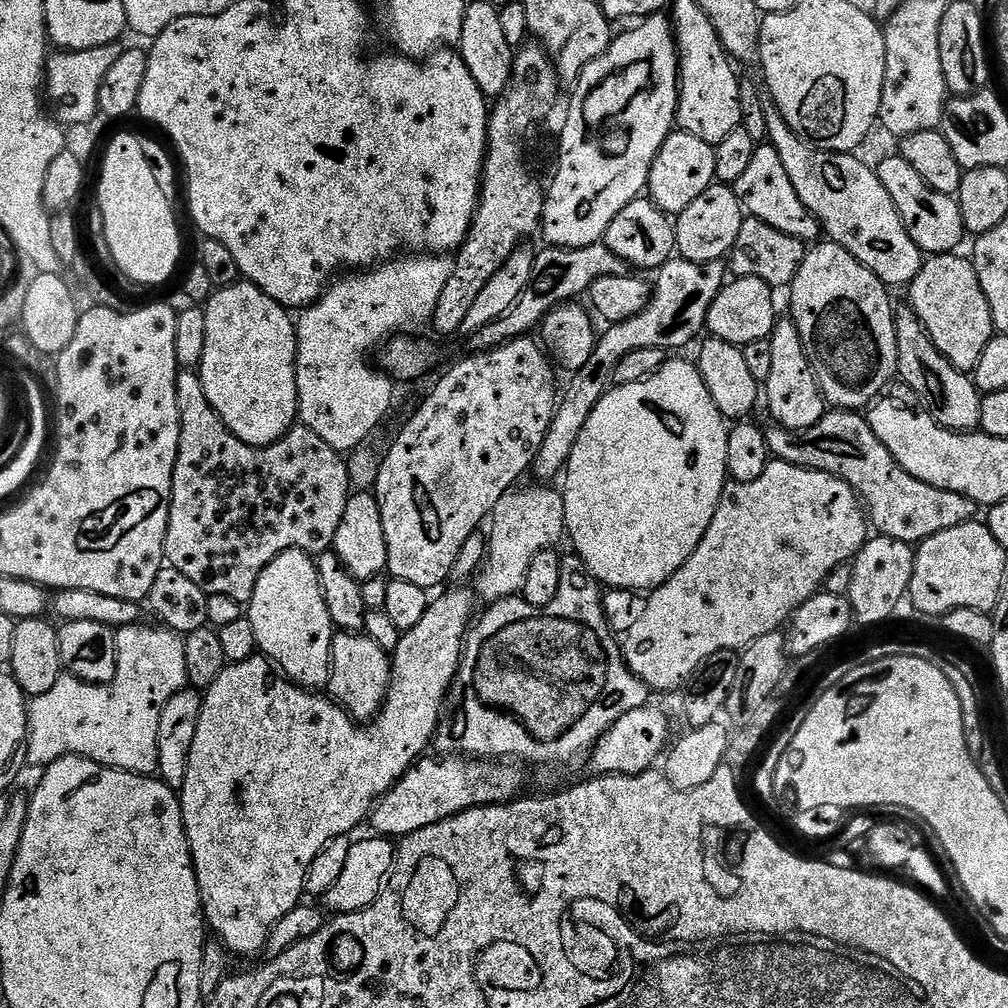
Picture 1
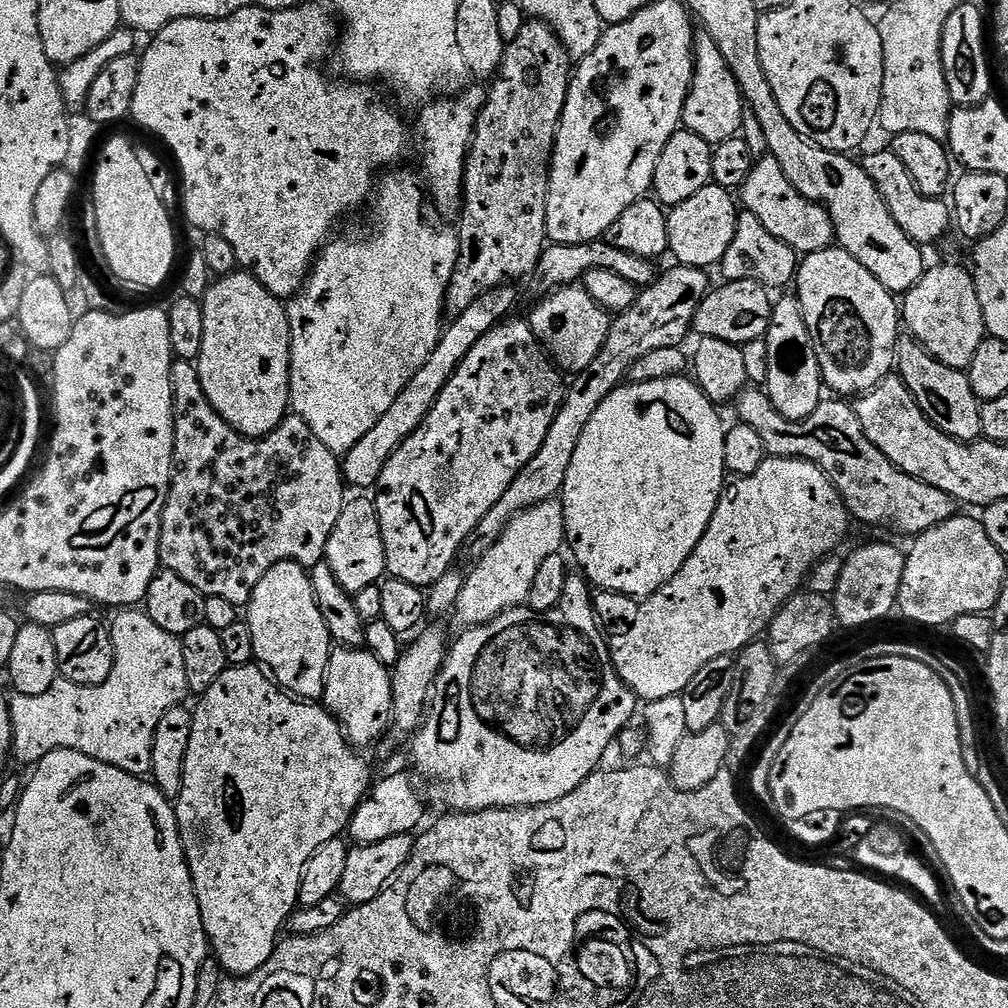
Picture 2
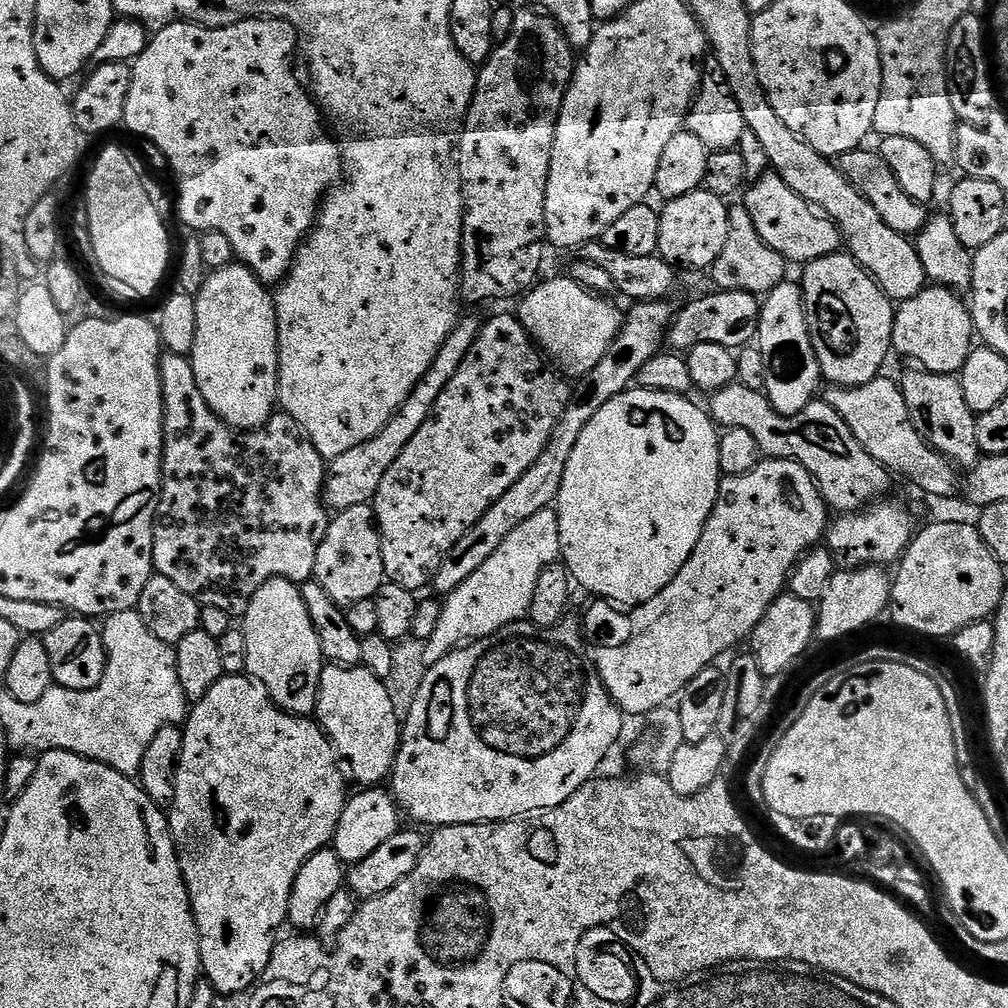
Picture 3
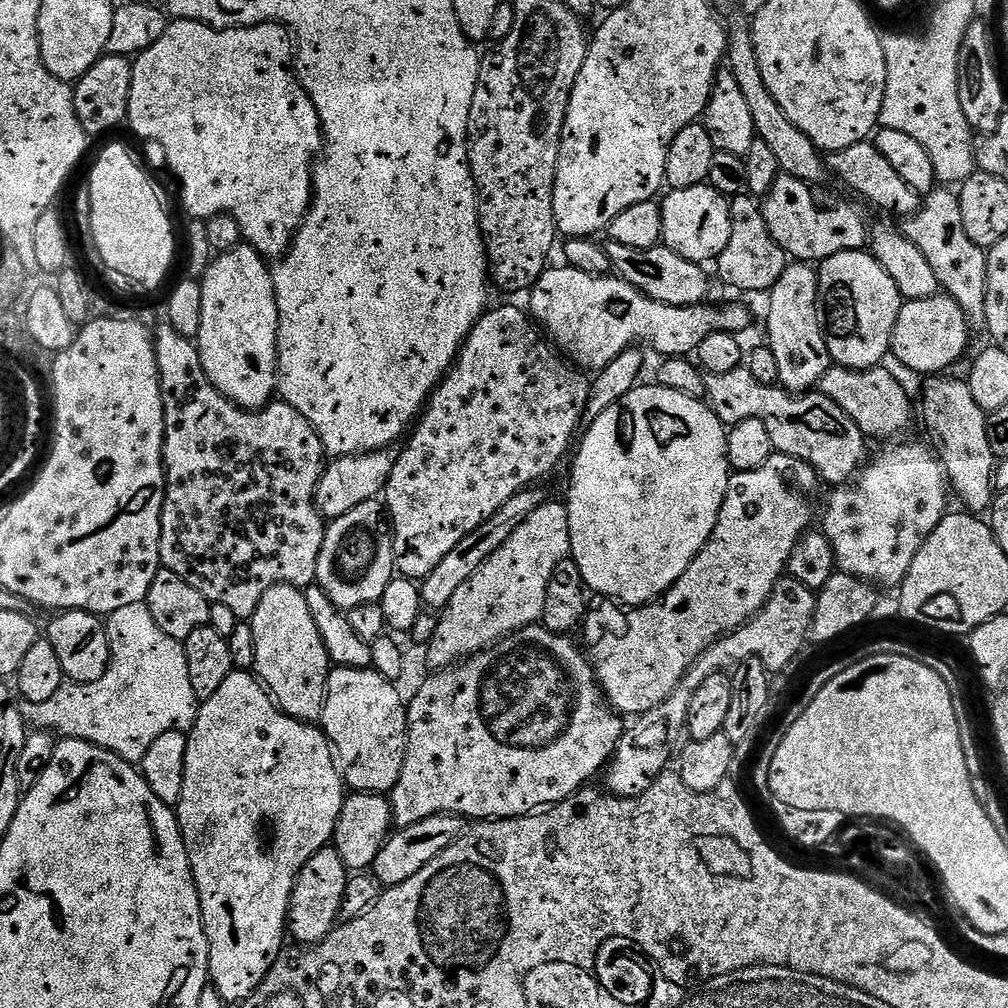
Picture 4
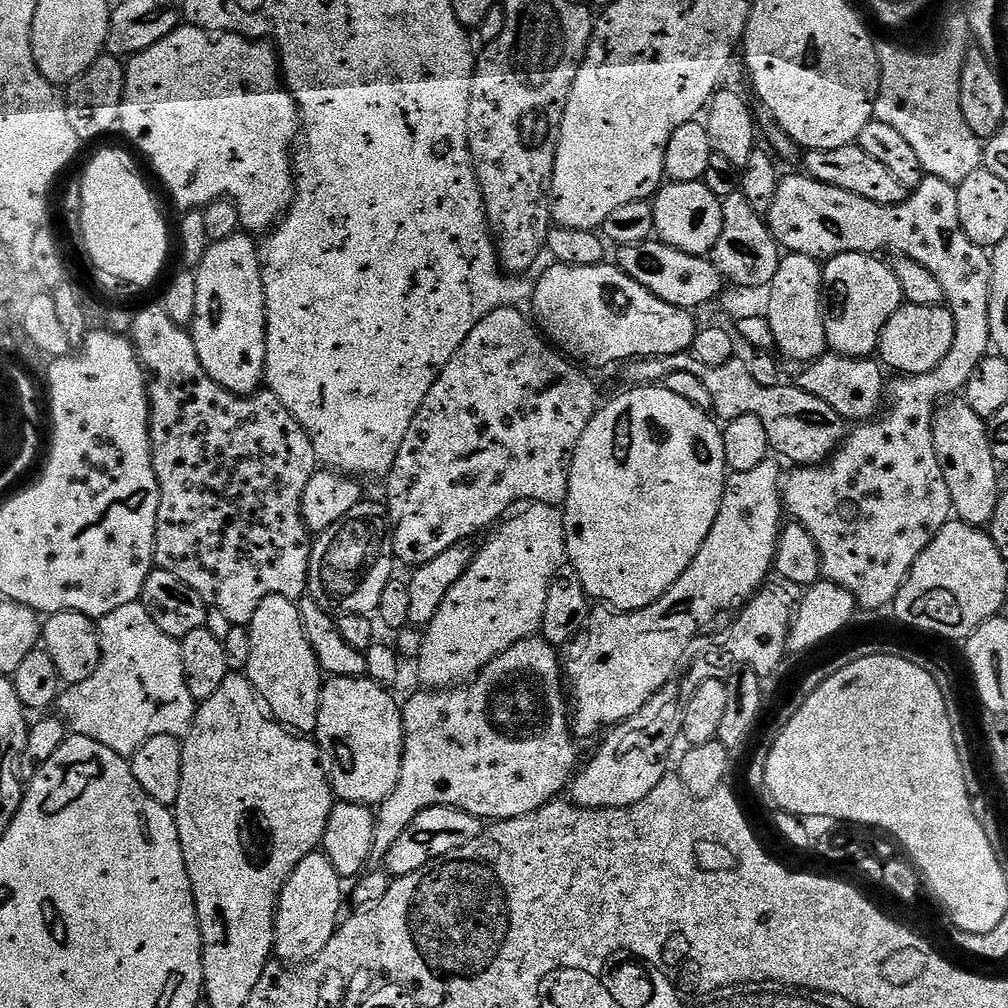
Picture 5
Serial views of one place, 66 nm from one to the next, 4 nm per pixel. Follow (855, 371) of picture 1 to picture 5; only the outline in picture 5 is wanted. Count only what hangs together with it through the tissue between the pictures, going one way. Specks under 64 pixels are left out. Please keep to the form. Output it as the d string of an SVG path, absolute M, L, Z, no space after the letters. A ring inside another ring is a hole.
M847 252L831 257L823 265L824 279L830 285L830 319L825 321L828 347L842 356L868 358L880 347L880 335L894 313L905 303L904 291L895 271L883 264L883 259L867 252Z

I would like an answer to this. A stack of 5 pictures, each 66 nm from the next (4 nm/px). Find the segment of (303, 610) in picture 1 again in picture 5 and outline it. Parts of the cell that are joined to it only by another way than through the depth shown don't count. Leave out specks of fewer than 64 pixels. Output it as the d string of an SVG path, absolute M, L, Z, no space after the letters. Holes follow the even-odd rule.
M268 596L256 611L250 631L252 634L252 657L248 663L246 675L250 683L256 687L257 696L266 705L267 711L285 728L297 734L315 733L326 676L308 641L308 635L300 617L299 603L290 596Z

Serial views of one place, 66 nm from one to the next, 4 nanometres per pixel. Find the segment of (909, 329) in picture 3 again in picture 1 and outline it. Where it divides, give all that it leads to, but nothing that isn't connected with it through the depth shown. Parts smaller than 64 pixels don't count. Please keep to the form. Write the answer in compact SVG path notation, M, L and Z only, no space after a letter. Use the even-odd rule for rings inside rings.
M945 254L942 256L928 256L924 265L918 270L910 287L907 289L910 307L920 319L926 335L932 339L937 350L956 367L959 372L968 374L975 368L978 358L982 358L982 350L986 350L986 342L990 342L994 335L992 311L986 302L986 294L978 282L976 267L971 259L960 257L960 254Z

